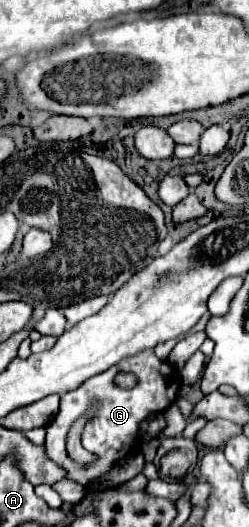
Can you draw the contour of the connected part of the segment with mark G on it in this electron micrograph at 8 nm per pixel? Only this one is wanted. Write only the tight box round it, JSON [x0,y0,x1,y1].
[46,351,180,485]

